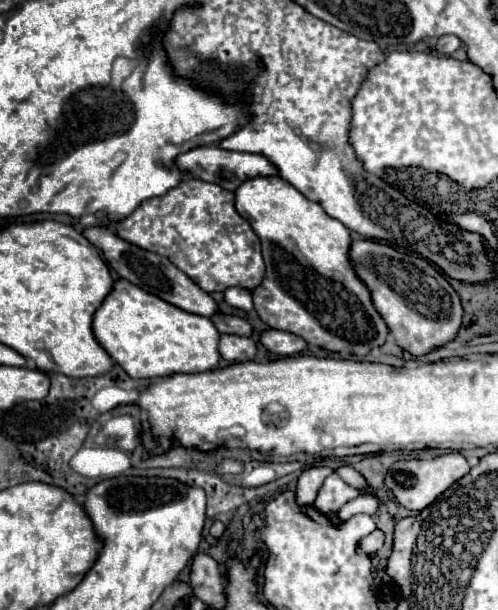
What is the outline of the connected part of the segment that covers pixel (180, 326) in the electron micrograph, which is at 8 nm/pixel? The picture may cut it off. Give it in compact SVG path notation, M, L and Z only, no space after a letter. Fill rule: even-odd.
M115 279L113 289L95 311L93 333L99 345L133 379L169 377L175 373L211 371L219 363L219 331L211 319L187 313L127 279Z

